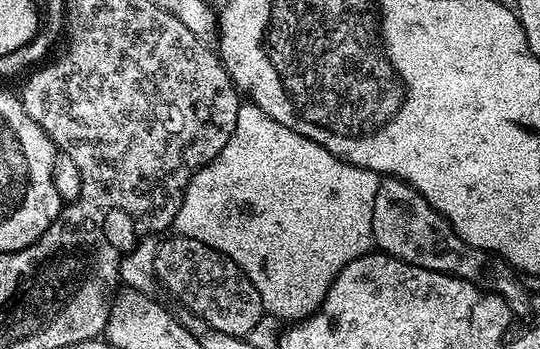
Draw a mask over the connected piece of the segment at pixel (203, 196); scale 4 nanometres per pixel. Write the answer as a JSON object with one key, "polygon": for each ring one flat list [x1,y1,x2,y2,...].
{"polygon":[[245,101,239,109,239,117,235,121,235,131,223,149,212,159,206,167,200,167,194,171,193,180,187,185,183,201,177,210,177,216,173,219,172,226,176,234,185,235,188,239,203,241,211,249,231,257,235,265,248,279,253,282,255,289,259,289,261,303,265,306,266,312,278,320,300,321,313,314,325,299,325,294,329,291,329,286,337,280,337,275,347,264,355,261,360,255,366,254,374,246,372,231,372,205,375,203,376,191,379,184,379,176,375,171,364,171,362,167,353,167,349,163,344,163,339,157,335,157,323,145,311,141,307,137,279,125,263,109,259,109,255,104]]}

